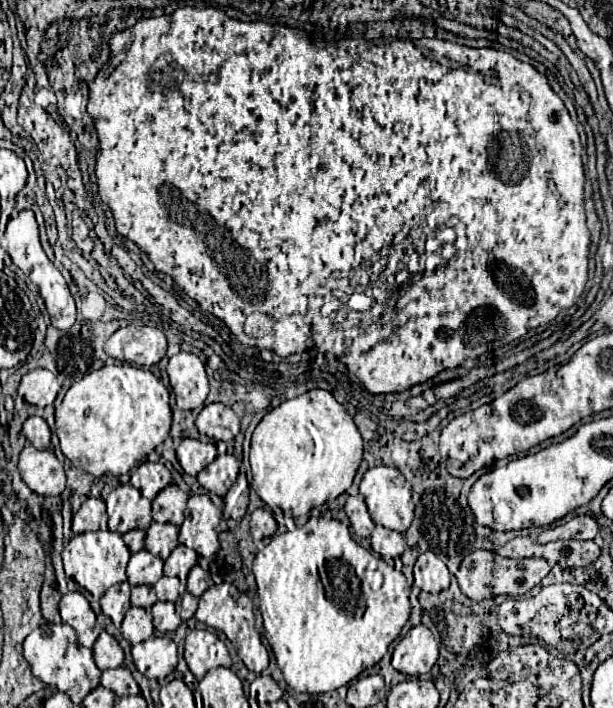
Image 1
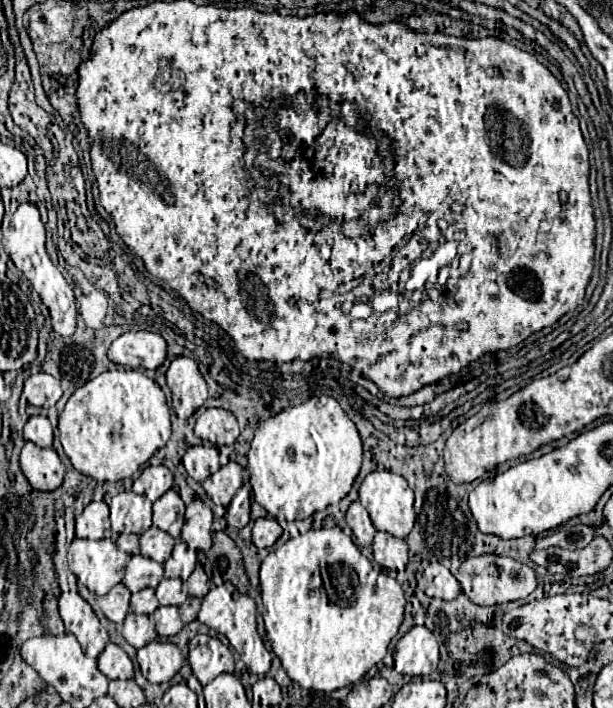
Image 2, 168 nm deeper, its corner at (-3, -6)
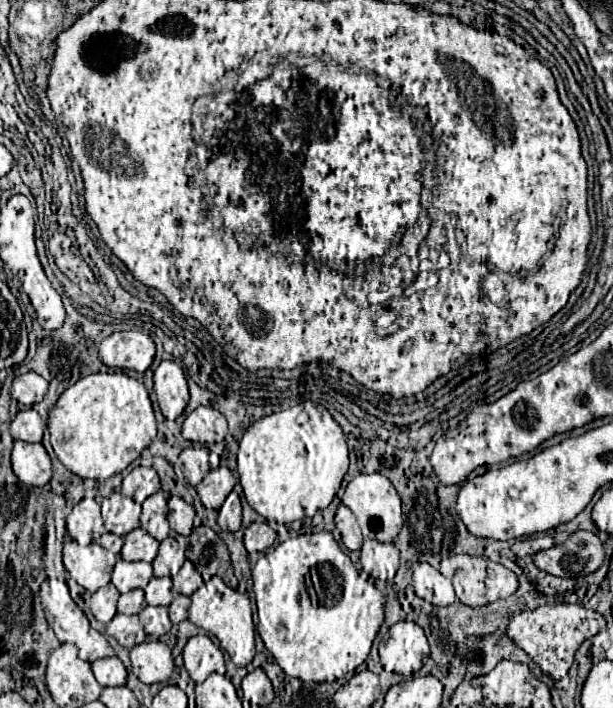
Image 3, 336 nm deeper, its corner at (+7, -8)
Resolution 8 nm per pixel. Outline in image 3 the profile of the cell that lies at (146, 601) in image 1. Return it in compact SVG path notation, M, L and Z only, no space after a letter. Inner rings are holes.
M133 589L133 591L125 593L125 595L121 595L119 603L117 603L117 611L123 613L123 615L137 615L145 607L147 607L147 603L145 603L143 589Z

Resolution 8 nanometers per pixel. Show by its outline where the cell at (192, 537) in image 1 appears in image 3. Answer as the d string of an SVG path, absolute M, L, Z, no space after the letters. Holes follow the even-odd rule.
M181 497L169 499L169 523L175 535L189 537L193 531L193 519L195 519L193 505L185 503Z

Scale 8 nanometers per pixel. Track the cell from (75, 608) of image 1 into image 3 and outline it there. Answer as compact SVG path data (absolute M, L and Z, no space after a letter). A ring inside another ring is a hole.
M47 579L43 581L41 585L41 603L43 603L43 609L45 609L45 617L47 617L47 623L49 627L55 631L57 639L61 643L73 643L77 649L79 649L79 659L83 661L89 661L93 663L95 659L101 659L101 657L111 657L115 655L109 641L95 629L91 629L89 625L89 619L85 617L85 613L77 607L77 603L71 599L69 595L69 587L65 585L65 581L57 581L57 579Z

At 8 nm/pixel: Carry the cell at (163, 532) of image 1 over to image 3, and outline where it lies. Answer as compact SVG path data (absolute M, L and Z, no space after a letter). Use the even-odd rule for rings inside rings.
M133 529L129 535L125 535L125 545L121 549L121 559L125 561L147 561L151 563L157 555L159 549L159 541L155 537L151 537L147 531Z

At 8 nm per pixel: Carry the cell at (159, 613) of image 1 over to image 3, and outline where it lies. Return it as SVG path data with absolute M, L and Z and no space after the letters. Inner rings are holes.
M145 607L139 613L139 619L143 621L143 627L145 627L147 635L161 637L161 635L169 633L169 629L171 629L167 607Z

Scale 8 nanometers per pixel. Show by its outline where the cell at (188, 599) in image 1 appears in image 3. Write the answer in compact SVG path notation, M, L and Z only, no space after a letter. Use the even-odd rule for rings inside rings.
M179 595L171 605L169 605L169 618L173 625L181 623L187 619L187 611L189 611L191 599L185 595Z

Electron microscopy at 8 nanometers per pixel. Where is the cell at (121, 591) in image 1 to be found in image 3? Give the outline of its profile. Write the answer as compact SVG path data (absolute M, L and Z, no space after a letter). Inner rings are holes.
M113 583L95 591L91 597L91 613L95 615L95 619L101 623L109 623L117 613L117 599L119 591L115 589Z

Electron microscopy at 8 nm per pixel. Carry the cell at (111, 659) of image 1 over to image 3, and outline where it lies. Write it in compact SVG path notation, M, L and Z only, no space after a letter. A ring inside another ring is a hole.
M117 657L97 659L97 661L91 663L91 669L93 669L93 675L95 675L97 683L103 685L103 687L125 685L125 681L127 681L127 671Z

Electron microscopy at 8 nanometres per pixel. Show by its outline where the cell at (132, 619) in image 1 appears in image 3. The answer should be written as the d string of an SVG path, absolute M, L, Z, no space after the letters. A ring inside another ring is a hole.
M117 613L111 623L107 623L107 635L115 637L117 643L127 649L133 649L135 645L147 639L137 615L121 615L121 613Z

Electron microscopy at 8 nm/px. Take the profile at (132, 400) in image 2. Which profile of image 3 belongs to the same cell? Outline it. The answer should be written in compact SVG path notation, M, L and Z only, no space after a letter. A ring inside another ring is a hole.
M109 371L109 373L93 373L79 379L59 397L53 411L49 413L49 433L53 451L71 473L83 479L105 481L113 475L119 475L129 463L133 463L141 455L145 447L153 443L153 439L157 437L157 423L145 385L125 375L123 371Z

